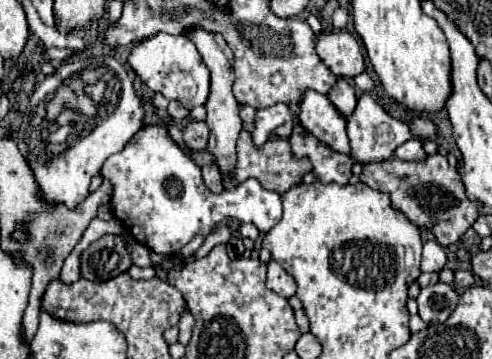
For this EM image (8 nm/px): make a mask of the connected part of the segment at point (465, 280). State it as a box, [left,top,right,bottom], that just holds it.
[453,270,475,288]

